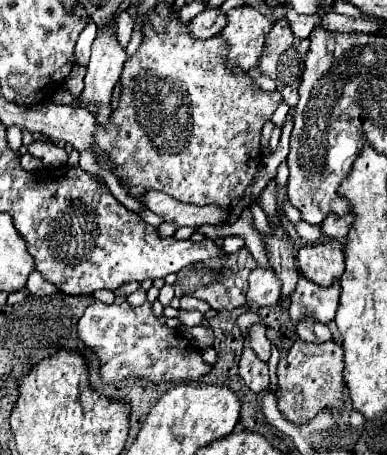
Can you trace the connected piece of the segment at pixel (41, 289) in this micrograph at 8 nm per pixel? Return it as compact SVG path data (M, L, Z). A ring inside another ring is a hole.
M32 271L32 275L28 277L26 287L28 287L28 291L30 291L32 295L36 295L36 297L44 297L44 295L56 295L56 293L60 293L60 289L58 289L54 283L42 279L42 275L40 275L38 271Z

